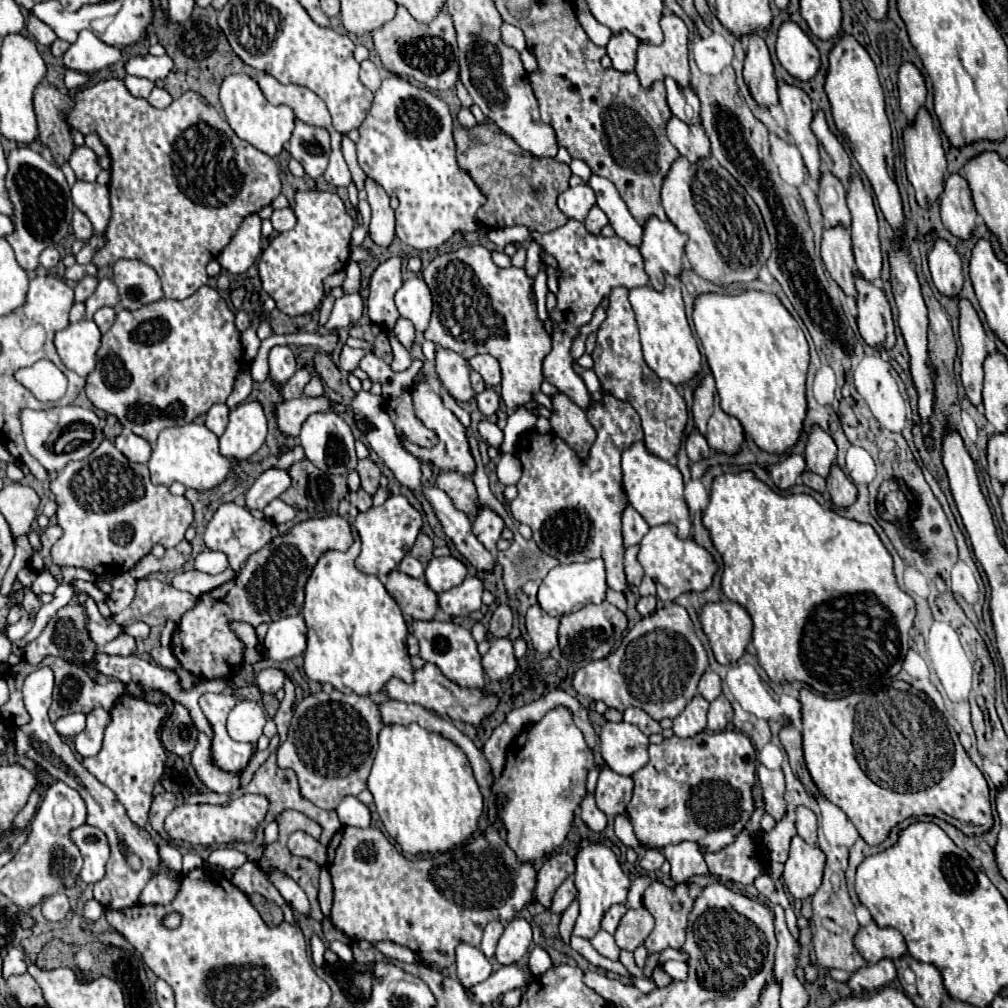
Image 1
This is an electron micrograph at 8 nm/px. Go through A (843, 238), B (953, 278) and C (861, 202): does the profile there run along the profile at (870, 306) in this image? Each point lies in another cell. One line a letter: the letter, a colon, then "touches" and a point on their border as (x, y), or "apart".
A: touches (854, 283)
B: apart
C: touches (863, 276)

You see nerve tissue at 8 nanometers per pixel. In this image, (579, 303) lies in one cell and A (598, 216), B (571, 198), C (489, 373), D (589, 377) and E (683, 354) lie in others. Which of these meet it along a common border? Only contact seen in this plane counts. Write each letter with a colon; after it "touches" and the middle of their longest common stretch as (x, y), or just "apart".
A: touches (589, 231)
B: touches (575, 219)
C: apart
D: touches (583, 381)
E: touches (639, 286)

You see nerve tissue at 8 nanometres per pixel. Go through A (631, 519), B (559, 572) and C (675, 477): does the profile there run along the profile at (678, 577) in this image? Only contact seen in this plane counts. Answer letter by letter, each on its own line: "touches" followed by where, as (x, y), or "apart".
A: touches (644, 535)
B: apart
C: touches (675, 527)

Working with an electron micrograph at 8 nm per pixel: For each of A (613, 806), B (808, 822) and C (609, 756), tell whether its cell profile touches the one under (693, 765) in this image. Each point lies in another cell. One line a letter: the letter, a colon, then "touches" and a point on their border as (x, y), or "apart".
A: touches (632, 793)
B: apart
C: touches (645, 764)

